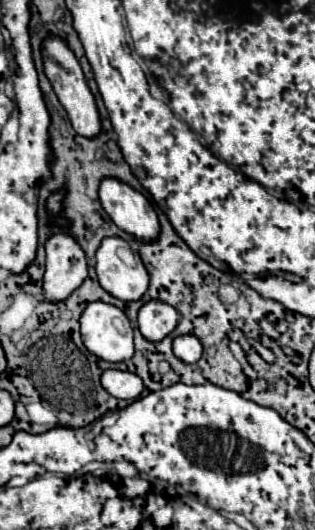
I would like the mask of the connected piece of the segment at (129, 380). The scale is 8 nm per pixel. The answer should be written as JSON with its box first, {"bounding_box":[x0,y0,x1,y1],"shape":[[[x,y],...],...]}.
{"bounding_box":[101,370,145,400],"shape":[[[105,370],[101,376],[101,384],[111,396],[123,400],[137,400],[145,388],[137,374],[123,370]]]}

